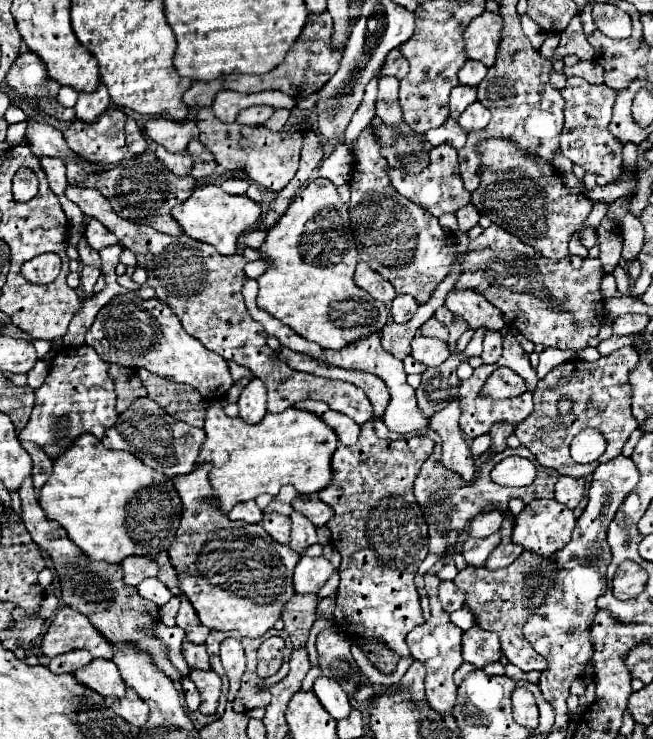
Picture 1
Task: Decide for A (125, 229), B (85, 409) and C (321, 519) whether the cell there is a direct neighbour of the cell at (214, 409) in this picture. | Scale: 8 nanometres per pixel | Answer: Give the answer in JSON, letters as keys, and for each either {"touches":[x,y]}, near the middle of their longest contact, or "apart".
{"A":{"touches":[281,411]},"B":"apart","C":{"touches":[308,497]}}

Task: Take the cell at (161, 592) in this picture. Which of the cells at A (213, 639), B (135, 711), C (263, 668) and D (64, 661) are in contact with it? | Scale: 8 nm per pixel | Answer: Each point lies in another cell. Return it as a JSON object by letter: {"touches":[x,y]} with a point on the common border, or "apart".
{"A":"apart","B":"apart","C":"apart","D":"apart"}

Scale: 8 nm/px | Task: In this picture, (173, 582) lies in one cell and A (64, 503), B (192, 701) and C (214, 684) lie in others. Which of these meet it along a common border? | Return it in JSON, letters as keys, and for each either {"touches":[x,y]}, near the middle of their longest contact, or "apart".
{"A":{"touches":[160,552]},"B":"apart","C":"apart"}

